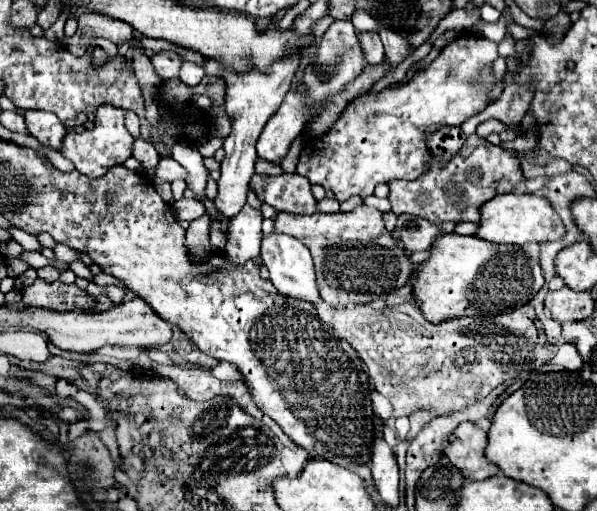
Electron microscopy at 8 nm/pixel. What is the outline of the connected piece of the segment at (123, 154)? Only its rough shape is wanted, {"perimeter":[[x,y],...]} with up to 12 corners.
{"perimeter":[[104,104],[94,126],[68,132],[62,154],[100,178],[132,156],[126,110]]}

